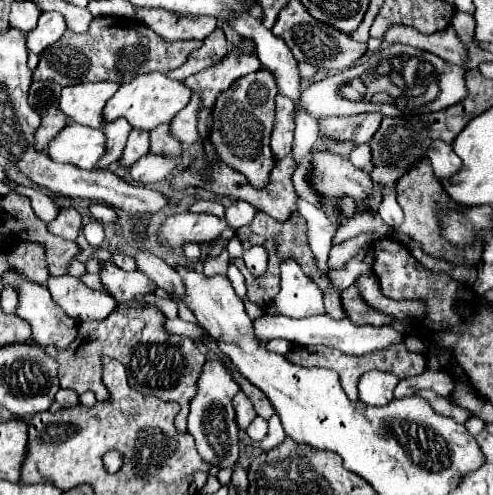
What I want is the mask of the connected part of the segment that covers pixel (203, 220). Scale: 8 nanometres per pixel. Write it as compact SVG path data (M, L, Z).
M179 213L167 217L159 231L159 239L171 247L181 247L189 241L215 241L227 227L225 217L211 213Z

